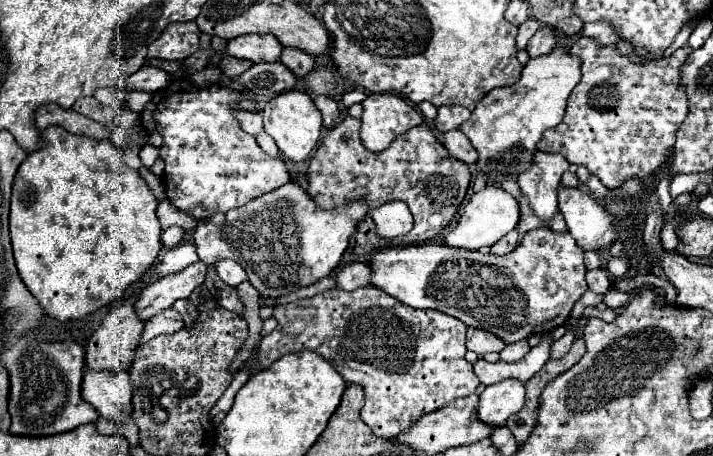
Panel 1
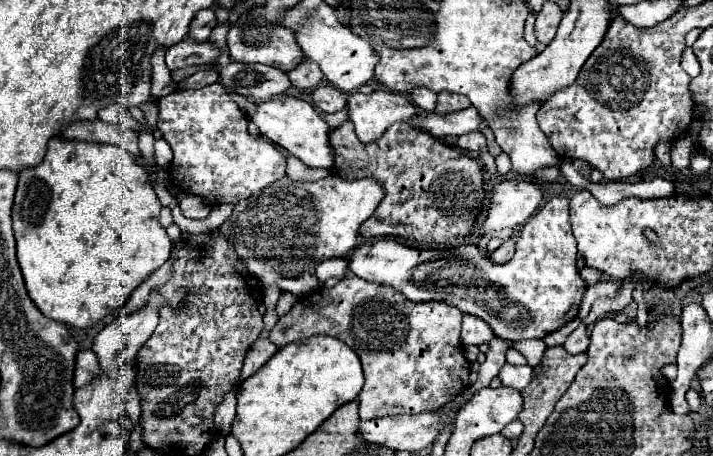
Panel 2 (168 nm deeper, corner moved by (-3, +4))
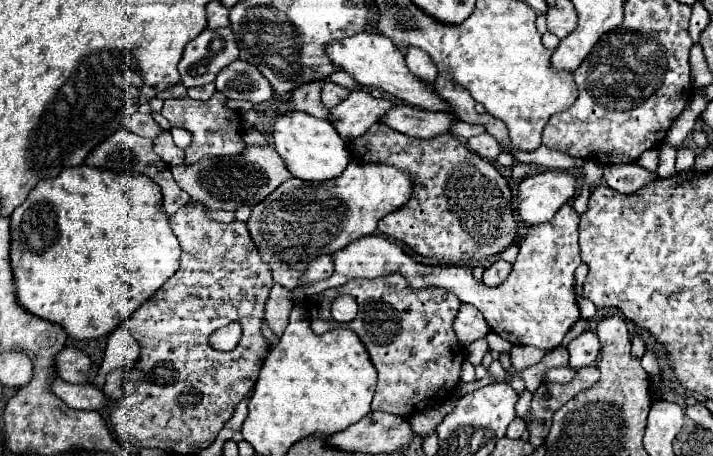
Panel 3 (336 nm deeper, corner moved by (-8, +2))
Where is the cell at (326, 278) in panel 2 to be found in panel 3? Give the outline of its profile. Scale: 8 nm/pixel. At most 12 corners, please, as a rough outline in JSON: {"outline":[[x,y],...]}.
{"outline":[[331,256],[309,262],[299,286],[329,278],[333,272]]}

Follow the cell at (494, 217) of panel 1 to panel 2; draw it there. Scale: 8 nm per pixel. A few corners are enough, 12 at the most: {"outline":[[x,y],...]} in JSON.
{"outline":[[522,178],[494,184],[482,236],[524,224],[544,192]]}

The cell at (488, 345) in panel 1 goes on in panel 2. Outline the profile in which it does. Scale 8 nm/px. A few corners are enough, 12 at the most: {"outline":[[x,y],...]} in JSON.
{"outline":[[464,314],[464,346],[488,344],[494,332],[486,322]]}

